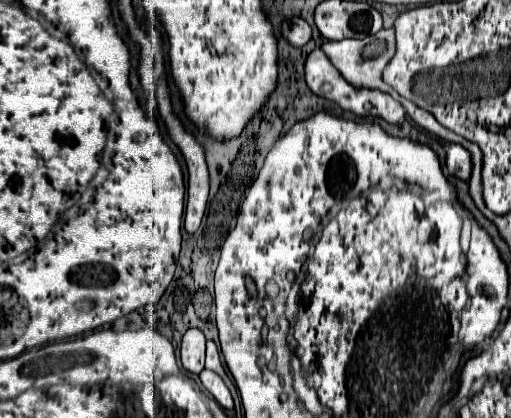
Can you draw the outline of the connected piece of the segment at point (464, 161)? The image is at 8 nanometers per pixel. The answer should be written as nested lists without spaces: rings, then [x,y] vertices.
[[[458,144],[448,146],[444,164],[446,164],[446,170],[450,176],[456,176],[460,180],[468,180],[468,176],[470,176],[470,154],[462,146],[458,146]]]

